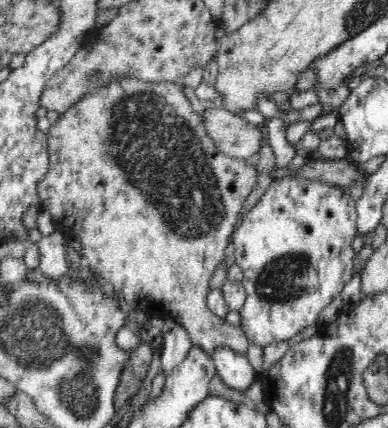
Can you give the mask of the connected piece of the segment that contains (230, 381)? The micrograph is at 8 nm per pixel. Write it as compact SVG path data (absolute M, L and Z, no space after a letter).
M216 348L211 354L216 375L229 387L237 392L245 392L257 379L257 374L249 364L246 354L241 355L230 348Z

